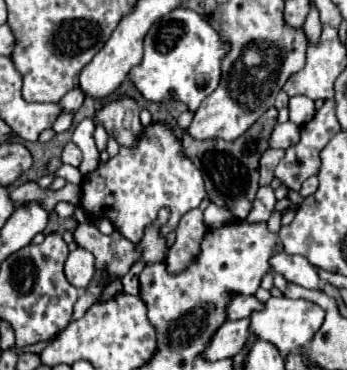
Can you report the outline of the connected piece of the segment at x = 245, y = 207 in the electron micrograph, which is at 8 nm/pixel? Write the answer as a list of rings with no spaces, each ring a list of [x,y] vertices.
[[[269,108],[241,138],[233,142],[225,142],[223,138],[197,140],[189,138],[187,130],[183,132],[185,154],[201,170],[209,200],[219,208],[229,210],[239,220],[245,220],[253,208],[253,200],[259,190],[259,160],[261,154],[269,150],[269,134],[273,132],[273,126],[277,126],[277,108]]]

